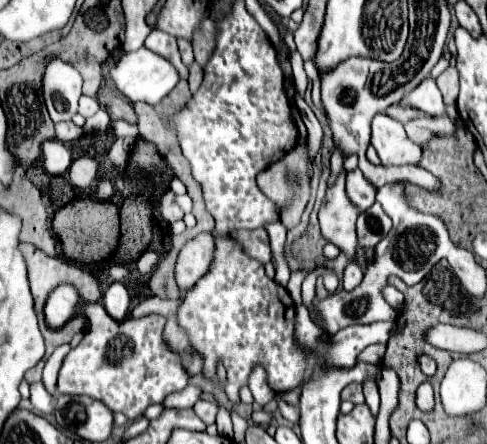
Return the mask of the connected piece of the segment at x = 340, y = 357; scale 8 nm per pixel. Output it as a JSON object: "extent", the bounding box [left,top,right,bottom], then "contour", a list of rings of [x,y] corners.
{"extent":[277,272,395,406],"contour":[[[293,272],[291,274],[291,280],[287,284],[287,292],[291,294],[293,302],[295,302],[295,344],[299,344],[299,348],[305,352],[305,360],[307,360],[307,368],[305,368],[305,376],[303,376],[303,382],[291,390],[285,390],[285,392],[277,392],[277,396],[285,402],[289,402],[291,406],[297,406],[299,402],[299,396],[303,392],[303,386],[307,384],[307,380],[313,378],[313,372],[315,368],[325,368],[325,370],[333,370],[333,368],[341,368],[341,370],[351,370],[357,366],[357,356],[369,346],[369,344],[375,344],[375,342],[387,342],[389,336],[395,332],[395,322],[375,322],[375,324],[367,324],[367,326],[347,326],[347,328],[341,328],[337,334],[331,334],[329,340],[333,344],[327,344],[323,340],[325,332],[319,330],[313,321],[310,320],[310,313],[308,308],[301,304],[301,282],[303,278],[307,276],[307,272]]]}

